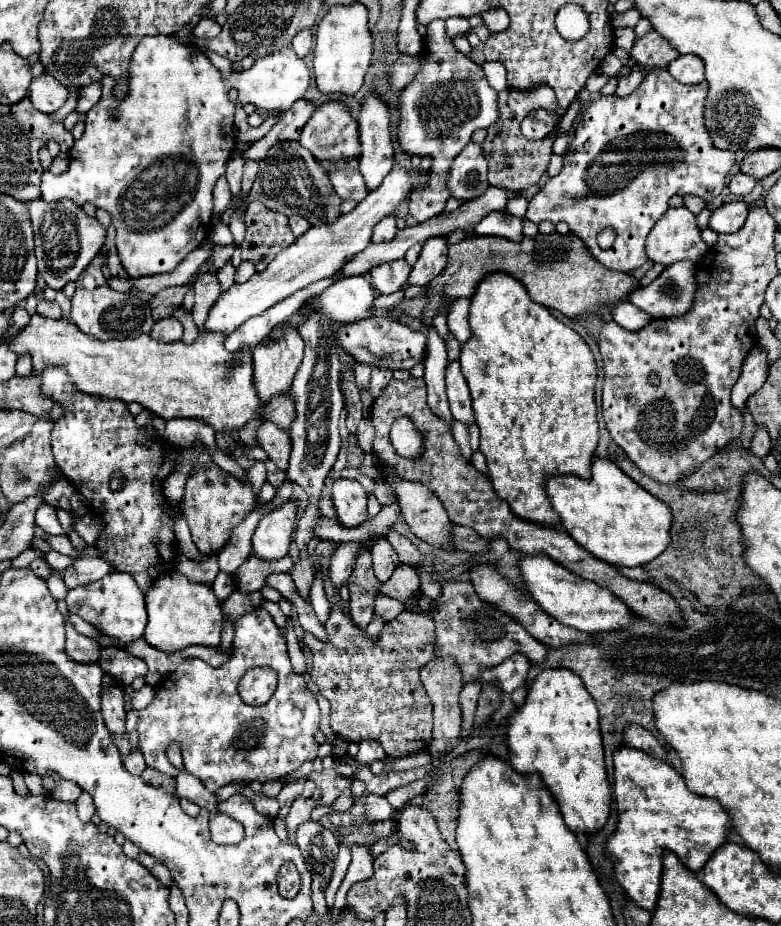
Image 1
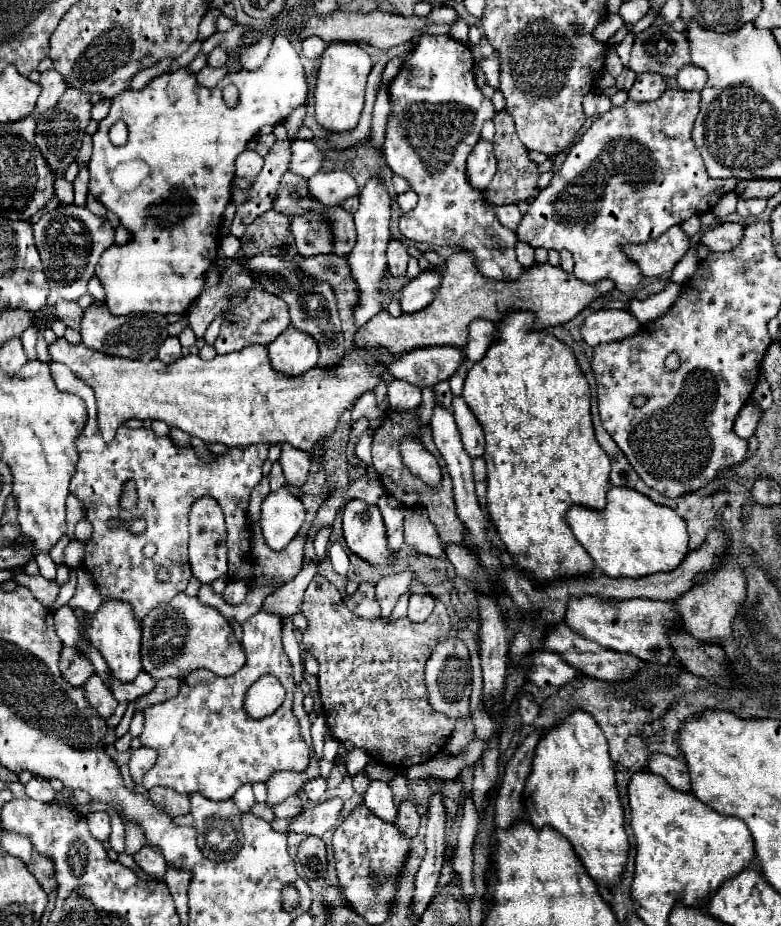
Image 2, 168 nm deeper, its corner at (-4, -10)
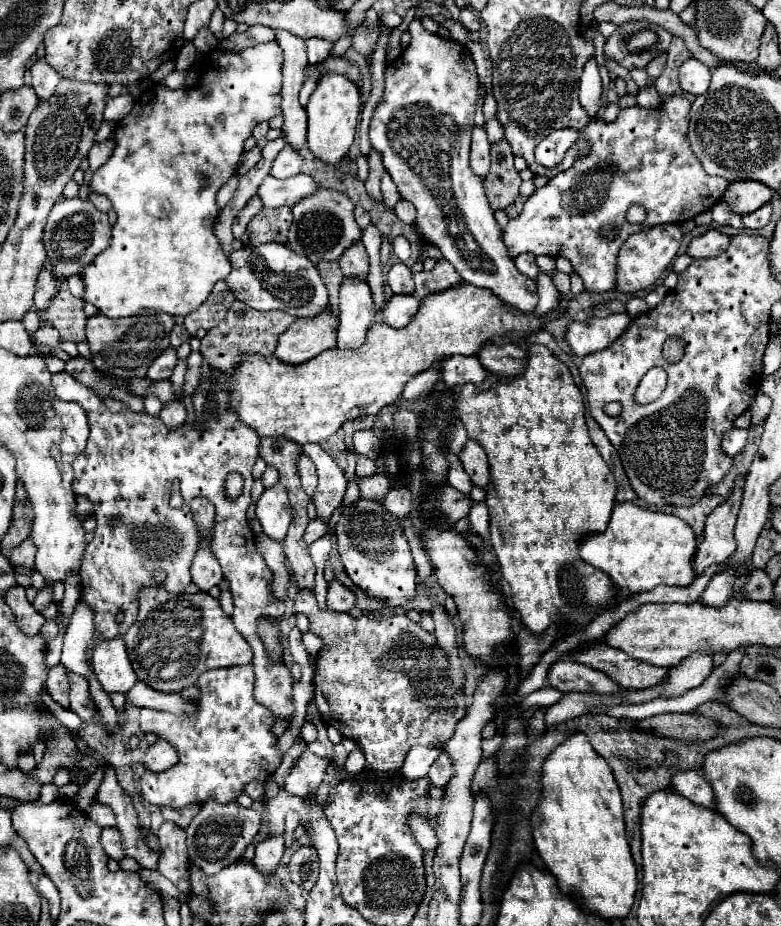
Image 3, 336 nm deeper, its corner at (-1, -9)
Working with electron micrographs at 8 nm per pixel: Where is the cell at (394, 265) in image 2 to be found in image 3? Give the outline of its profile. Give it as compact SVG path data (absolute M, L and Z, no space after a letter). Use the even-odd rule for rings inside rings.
M394 263L386 275L386 281L390 285L390 289L398 295L404 293L414 293L414 281L412 281L412 273L408 269L408 265L404 263Z

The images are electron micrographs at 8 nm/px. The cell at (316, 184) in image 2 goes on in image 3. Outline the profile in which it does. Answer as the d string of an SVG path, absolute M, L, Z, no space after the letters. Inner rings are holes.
M300 173L290 179L276 179L268 175L262 181L262 187L258 187L258 195L262 197L264 207L294 207L304 197L316 193L320 185L314 181L314 177Z

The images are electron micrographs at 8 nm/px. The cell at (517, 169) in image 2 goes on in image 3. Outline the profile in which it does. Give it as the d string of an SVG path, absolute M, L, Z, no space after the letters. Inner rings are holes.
M506 139L492 143L492 167L484 179L486 197L492 209L506 209L520 195L520 173L514 167L514 153Z

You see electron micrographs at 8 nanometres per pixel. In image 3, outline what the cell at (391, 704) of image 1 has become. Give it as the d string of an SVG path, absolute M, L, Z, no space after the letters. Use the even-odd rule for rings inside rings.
M300 589L298 595L296 595L296 601L294 601L294 609L300 609L302 613L308 615L310 619L310 631L314 631L318 637L322 637L324 641L324 647L318 651L316 655L316 675L314 675L314 703L320 711L320 719L324 721L324 725L332 725L342 737L348 737L348 739L354 739L358 741L358 745L364 749L364 755L366 755L366 771L372 771L372 773L386 773L386 771L400 771L402 763L404 763L404 757L406 753L414 747L414 745L434 745L434 747L444 747L446 739L450 739L450 735L454 733L454 727L458 723L458 719L462 719L462 715L466 713L466 697L464 697L464 691L450 691L444 683L442 683L442 675L446 675L446 659L442 659L442 651L438 651L438 645L436 645L436 639L434 639L434 633L428 633L424 631L418 623L410 621L406 615L390 615L382 621L370 621L366 619L364 615L360 617L352 617L348 613L338 613L338 611L332 611L332 609L320 609L318 607L318 601L314 597L314 591L310 589Z

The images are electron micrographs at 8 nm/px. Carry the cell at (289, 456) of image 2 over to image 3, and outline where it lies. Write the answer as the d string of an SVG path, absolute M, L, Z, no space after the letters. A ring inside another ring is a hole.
M300 453L300 455L298 455L298 475L300 475L302 489L306 491L306 495L312 495L312 493L316 491L318 477L316 477L314 463L310 463L308 455L304 455L304 453Z

